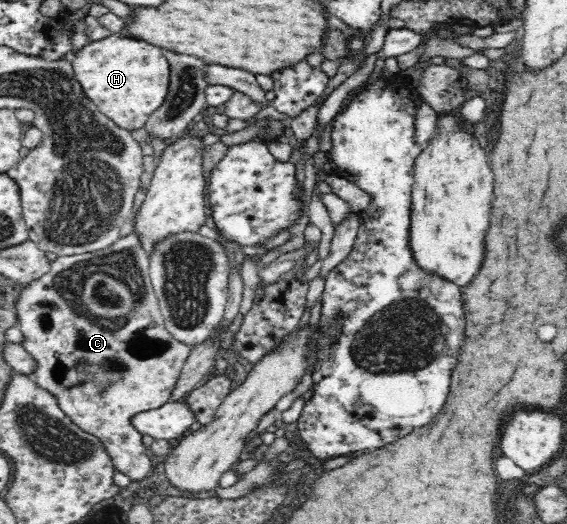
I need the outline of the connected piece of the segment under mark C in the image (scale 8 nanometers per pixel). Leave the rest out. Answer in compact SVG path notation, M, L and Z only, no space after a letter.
M135 229L129 235L116 240L110 247L92 253L78 255L63 255L57 257L52 262L52 269L43 275L39 280L31 282L21 292L21 298L16 302L18 327L23 332L25 340L22 345L38 360L40 369L33 377L40 387L51 392L58 399L60 409L67 413L72 422L80 427L80 430L86 431L91 435L98 437L107 447L115 469L125 473L131 478L131 481L142 481L151 474L152 459L148 455L148 448L144 446L140 431L134 426L134 417L136 414L150 411L162 407L174 397L176 386L180 383L180 375L183 369L184 361L188 358L191 346L176 339L165 326L163 315L159 308L159 299L153 290L153 285L149 276L149 252L143 244L143 235L141 231Z

